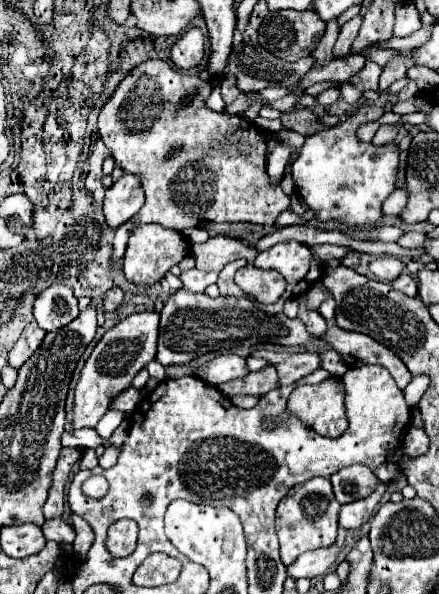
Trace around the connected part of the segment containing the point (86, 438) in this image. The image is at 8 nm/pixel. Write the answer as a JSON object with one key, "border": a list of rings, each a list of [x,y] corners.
{"border":[[[74,429],[74,431],[64,431],[62,433],[62,445],[64,447],[90,447],[90,449],[96,449],[102,445],[102,439],[100,435],[94,431],[94,429]]]}

